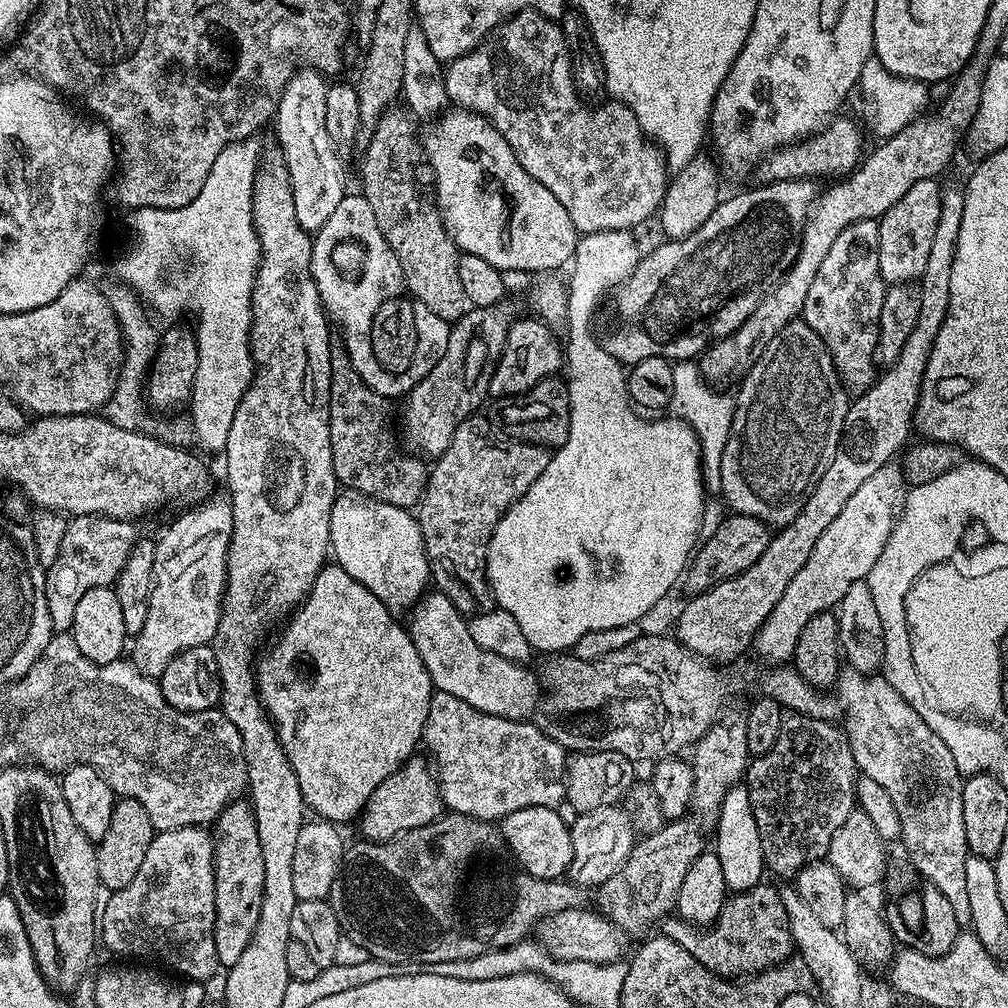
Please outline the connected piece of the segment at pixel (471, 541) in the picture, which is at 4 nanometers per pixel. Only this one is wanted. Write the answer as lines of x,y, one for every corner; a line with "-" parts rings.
477,414
466,418
458,430
454,430
454,438
450,438
450,446
440,456
435,457
428,474
428,486
418,505
418,519
425,544
425,556
429,562
431,583
439,592
446,594
450,602
460,612
475,614
493,607
494,601
490,593
490,585
486,575
488,562
488,543
492,537
494,526
538,482
538,474
546,470
552,460
552,452
542,446
534,446
524,438
513,438
501,434
488,421
487,415

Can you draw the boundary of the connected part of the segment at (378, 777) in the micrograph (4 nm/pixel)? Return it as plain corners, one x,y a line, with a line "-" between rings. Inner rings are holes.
335,562
325,563
324,569
314,578
312,589
303,604
292,613
290,619
279,629
280,637
272,644
272,649
264,657
257,659
254,664
256,673
256,691
260,694
260,703
264,705
269,717
274,721
276,735
280,737
280,749
286,754
286,758
294,774
298,778
298,786
302,790
302,798
309,809
317,812
319,819
331,822
337,826
344,826
347,820
355,821
364,811
366,802
374,790
390,774
403,768
409,760
413,759
412,752
421,743
424,727
426,726
426,714
430,710
430,702
434,695
432,679
426,666
422,666
422,658
418,658
418,650
414,646
412,636
407,627
399,624
394,612
375,597
364,585
354,580
346,570

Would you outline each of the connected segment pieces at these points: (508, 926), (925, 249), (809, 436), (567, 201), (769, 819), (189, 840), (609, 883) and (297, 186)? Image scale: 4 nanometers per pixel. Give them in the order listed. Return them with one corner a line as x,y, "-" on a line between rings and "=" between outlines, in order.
457,812
441,814
437,820
426,826
418,826
414,830
404,832
393,840
381,840
379,842
359,842
353,846
345,847
344,857
340,863
338,874
334,878
334,886
330,886
328,905
334,910
338,918
342,936
353,943
354,946
368,952
374,960
383,960
386,963
438,963
454,962
462,959
476,959
479,955
490,951
498,951
502,948
513,947
515,944
523,944
528,936
539,929
540,923
549,916
558,914
564,910
581,907
581,889
567,879
543,880
534,878
530,873
518,870
517,865
510,859
507,844
500,837
499,827
487,820
475,820
472,816
463,816
=
939,179
914,182
890,210
880,217
878,223
878,270
888,286
908,286
919,281
930,255
934,229
938,227
938,213
942,208
=
800,318
791,320
785,328
778,330
778,334
774,334
774,338
770,338
766,350
762,350
758,362
754,362
754,366
739,381
738,387
740,387
740,393
735,393
734,396
736,409
730,426
730,438
726,438
726,450
722,450
718,491
724,495
724,500
732,507
729,509
733,513
758,518
769,526
783,526
798,515
810,494
810,490
814,490
818,478
822,478
822,474
826,474
826,466
830,466
830,458
834,458
834,450
840,441
840,431
842,430
842,422
846,418
850,396
840,382
840,375
836,372
832,355
826,350
822,338
818,338
818,334
814,334
814,330
810,330
810,326
=
531,10
508,17
492,35
485,36
477,48
447,65
446,94
453,105
485,116
494,125
514,150
514,158
522,162
522,170
526,170
530,178
542,182
542,186
566,206
566,214
570,214
577,233
636,230
643,220
657,215
664,200
664,190
670,179
666,161
646,139
625,104
607,102
601,108
592,109
580,101
582,96
572,77
566,32
556,24
559,23
555,19
=
785,715
774,750
755,757
746,769
750,810
762,838
764,867
771,875
794,878
807,864
823,861
834,830
857,807
858,769
841,733
832,728
825,720
=
193,826
191,828
179,828
178,830
166,830
165,832
156,832
153,835
152,841
150,842
150,850
146,850
146,858
142,858
142,866
138,869
138,874
134,874
134,879
131,880
126,886
122,886
122,890
118,890
117,892
111,893
107,898
108,901
103,901
102,904
102,911
99,913
98,916
98,940
101,945
104,944
106,947
109,948
110,951
113,952
116,956
137,956
140,960
149,960
149,965
152,966
160,966
156,964
165,964
168,968
173,968
174,971
177,972
175,975
177,977
183,978
185,981
188,982
208,982
208,979
211,978
212,975
215,974
216,968
218,969
218,961
216,959
216,951
214,950
214,890
216,889
216,879
214,878
214,836
211,831
207,827
204,826
=
691,819
670,820
660,827
658,834
640,836
636,843
632,845
632,853
626,858
626,862
606,882
600,885
595,893
596,900
600,903
599,911
615,928
619,928
625,936
635,938
643,937
647,928
652,928
661,923
675,909
676,895
682,886
682,878
686,878
686,870
694,858
698,858
700,853
705,851
706,844
700,841
700,836
696,833
697,825
=
311,66
301,67
299,72
293,74
282,98
276,107
274,125
279,141
280,154
284,158
284,165
290,178
290,190
294,194
294,214
298,214
298,222
310,234
315,234
324,225
326,218
334,214
338,202
346,194
344,188
344,164
340,161
341,153
330,142
330,134
326,134
326,90
329,81
323,80
321,73

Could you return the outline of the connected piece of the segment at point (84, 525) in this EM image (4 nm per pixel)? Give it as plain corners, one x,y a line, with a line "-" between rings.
73,516
68,520
66,535
62,538
62,550
58,558
44,573
46,582
46,606
50,606
50,622
56,634
68,634
72,631
74,610
78,601
95,588
107,588
115,585
122,566
126,566
126,558
137,543
137,525
130,520
115,520
109,516

